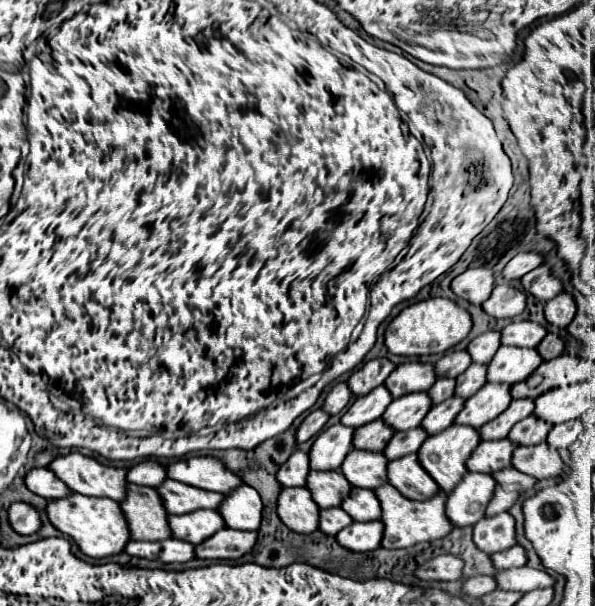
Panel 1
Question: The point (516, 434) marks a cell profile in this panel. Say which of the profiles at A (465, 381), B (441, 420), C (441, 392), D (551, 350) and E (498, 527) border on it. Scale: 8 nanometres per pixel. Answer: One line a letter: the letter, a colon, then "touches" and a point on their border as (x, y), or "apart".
A: apart
B: apart
C: apart
D: apart
E: apart

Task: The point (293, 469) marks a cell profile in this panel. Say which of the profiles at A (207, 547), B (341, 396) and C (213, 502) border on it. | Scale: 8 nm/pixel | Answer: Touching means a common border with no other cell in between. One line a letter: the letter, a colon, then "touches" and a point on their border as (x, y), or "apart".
A: apart
B: apart
C: apart

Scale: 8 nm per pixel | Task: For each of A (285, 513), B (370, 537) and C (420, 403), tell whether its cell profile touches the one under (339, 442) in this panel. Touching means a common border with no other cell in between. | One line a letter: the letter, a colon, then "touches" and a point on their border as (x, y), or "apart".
A: apart
B: apart
C: apart

